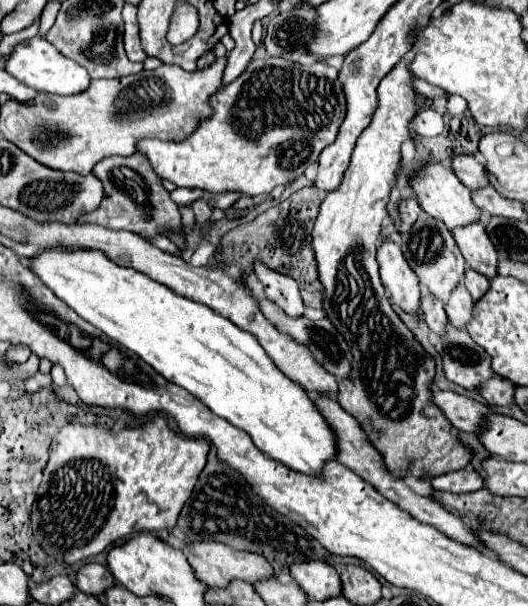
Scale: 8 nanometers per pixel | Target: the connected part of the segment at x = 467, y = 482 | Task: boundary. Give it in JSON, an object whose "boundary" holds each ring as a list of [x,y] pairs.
{"boundary":[[[462,469],[462,471],[452,471],[446,475],[432,477],[432,487],[436,491],[450,491],[450,493],[470,493],[478,491],[484,487],[484,479],[472,469]]]}

